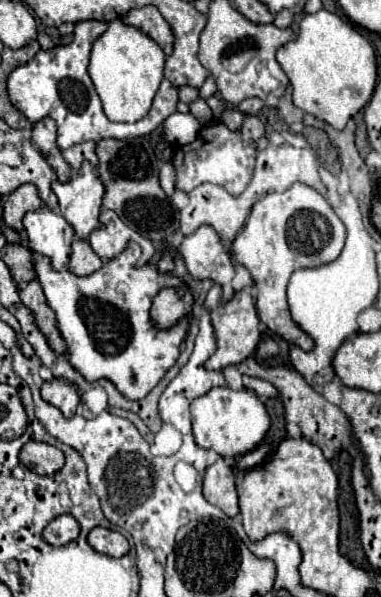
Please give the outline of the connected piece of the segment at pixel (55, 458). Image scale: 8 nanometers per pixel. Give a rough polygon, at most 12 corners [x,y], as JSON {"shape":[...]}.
{"shape":[[47,443],[23,445],[21,463],[39,475],[55,475],[65,455]]}

